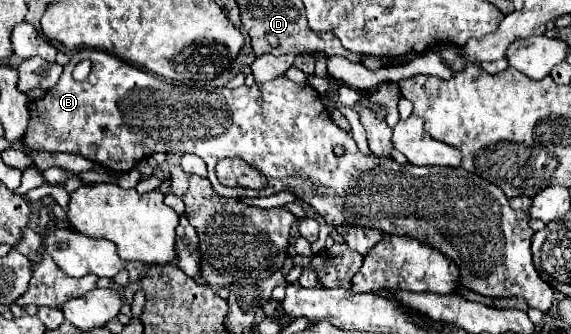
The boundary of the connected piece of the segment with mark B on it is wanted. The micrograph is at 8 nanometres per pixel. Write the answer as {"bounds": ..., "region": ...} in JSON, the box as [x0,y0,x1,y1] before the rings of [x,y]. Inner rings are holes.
{"bounds":[23,50,555,312],"region":[[[81,50],[81,52],[77,52],[77,54],[71,56],[69,64],[65,66],[65,72],[63,72],[61,80],[59,80],[59,82],[57,82],[43,98],[27,102],[27,108],[29,108],[29,116],[31,116],[31,118],[29,118],[29,126],[27,126],[25,134],[23,134],[23,144],[25,144],[25,148],[29,148],[29,150],[33,150],[33,152],[39,152],[39,150],[41,150],[41,152],[49,152],[49,154],[55,154],[55,152],[73,152],[73,154],[81,154],[83,158],[87,158],[87,160],[91,160],[91,162],[95,162],[95,164],[101,164],[101,166],[105,166],[105,168],[109,168],[109,170],[113,170],[113,172],[117,172],[117,174],[119,174],[119,172],[121,172],[121,174],[123,174],[123,172],[129,172],[131,168],[135,168],[135,164],[137,164],[139,160],[151,156],[151,154],[155,154],[155,152],[167,152],[167,154],[169,154],[169,152],[179,152],[179,154],[189,152],[189,154],[195,154],[195,156],[199,156],[199,158],[205,160],[207,170],[209,170],[209,182],[213,184],[213,188],[215,188],[215,192],[217,192],[219,196],[227,196],[227,198],[251,196],[251,198],[253,198],[253,196],[271,196],[271,194],[277,194],[277,192],[291,192],[291,194],[295,194],[301,202],[313,206],[313,208],[325,218],[325,222],[331,224],[339,234],[343,234],[343,228],[345,228],[345,226],[375,228],[375,230],[379,230],[379,232],[383,232],[383,234],[391,234],[391,236],[409,236],[409,238],[415,238],[415,240],[419,240],[419,242],[423,242],[423,244],[429,244],[429,246],[437,248],[439,252],[443,252],[445,256],[449,256],[449,258],[461,268],[461,284],[467,286],[469,290],[477,292],[477,294],[491,296],[491,298],[523,296],[523,298],[527,300],[529,308],[537,308],[537,310],[541,310],[541,312],[547,312],[547,310],[553,306],[553,302],[555,302],[555,292],[553,292],[553,288],[551,288],[547,282],[543,282],[543,280],[539,278],[539,274],[537,274],[537,270],[535,270],[535,266],[533,266],[533,260],[531,260],[531,236],[533,236],[533,230],[529,228],[529,214],[523,212],[523,210],[519,210],[519,212],[513,210],[513,208],[509,206],[507,196],[503,194],[503,190],[501,190],[499,186],[495,186],[495,184],[491,184],[491,182],[487,182],[487,180],[483,180],[483,178],[479,178],[479,176],[475,176],[475,174],[471,174],[471,172],[467,172],[467,170],[463,170],[461,166],[459,166],[459,168],[449,168],[449,166],[415,166],[415,164],[411,164],[411,162],[399,164],[399,162],[395,162],[395,160],[389,158],[389,156],[377,156],[377,154],[373,154],[373,152],[363,154],[363,152],[357,148],[357,144],[355,144],[351,132],[345,132],[345,130],[341,130],[337,124],[333,124],[333,120],[331,120],[331,116],[329,116],[329,110],[325,108],[323,100],[319,98],[319,94],[317,94],[309,84],[297,84],[297,82],[287,80],[285,76],[279,76],[279,78],[275,78],[275,80],[271,80],[271,82],[265,82],[265,84],[253,84],[251,88],[241,86],[241,88],[237,88],[237,90],[227,90],[227,88],[211,88],[211,90],[201,88],[201,90],[199,90],[199,88],[189,88],[189,86],[173,84],[173,82],[169,82],[169,80],[165,80],[165,78],[161,78],[161,76],[153,76],[153,74],[149,74],[149,72],[143,72],[143,70],[139,70],[139,68],[135,68],[135,66],[123,62],[121,58],[115,58],[115,56],[107,54],[107,52],[99,52],[99,50]],[[85,58],[91,60],[91,64],[93,64],[93,68],[91,68],[91,72],[89,72],[89,78],[83,80],[83,82],[75,82],[73,76],[71,76],[71,72],[73,72],[75,64],[81,62],[81,60],[85,60]],[[257,98],[263,98],[263,104],[257,104]],[[337,144],[345,146],[345,150],[347,150],[345,156],[341,156],[341,158],[333,156],[333,146],[337,146]],[[221,158],[243,158],[245,162],[249,162],[251,166],[259,168],[259,170],[269,178],[269,186],[267,186],[265,190],[251,190],[251,188],[227,188],[227,186],[219,184],[219,180],[217,180],[217,176],[215,176],[215,164],[217,164],[217,160],[221,160]]]}

